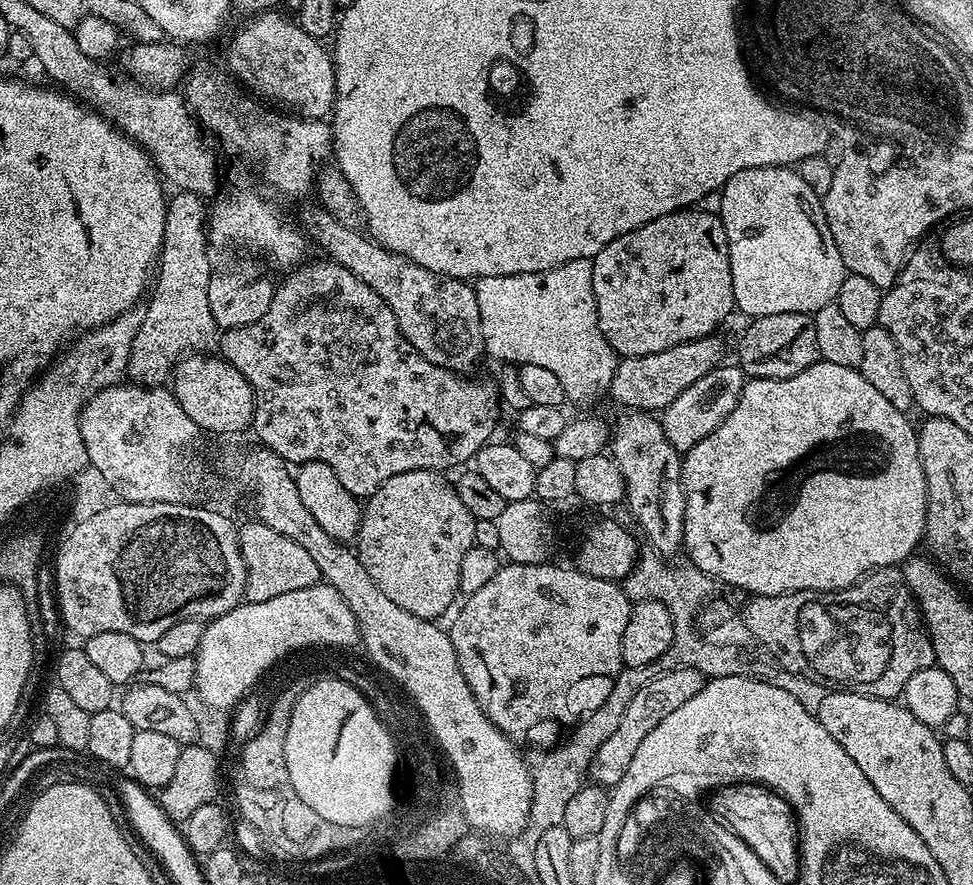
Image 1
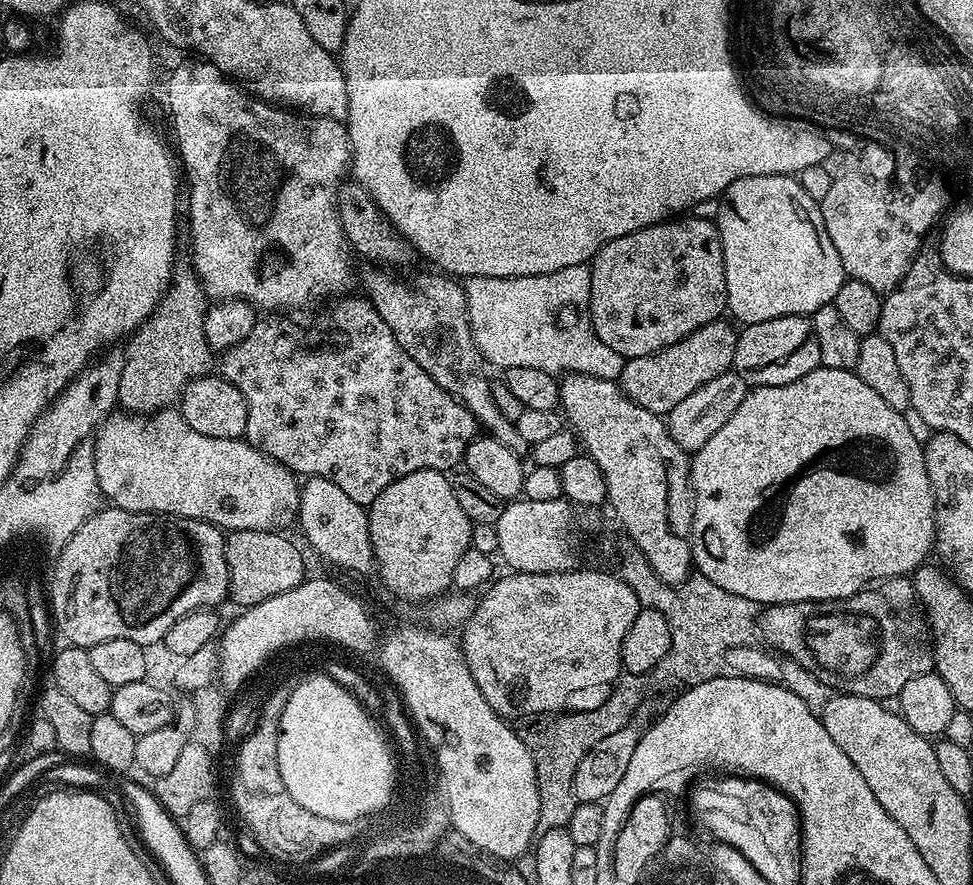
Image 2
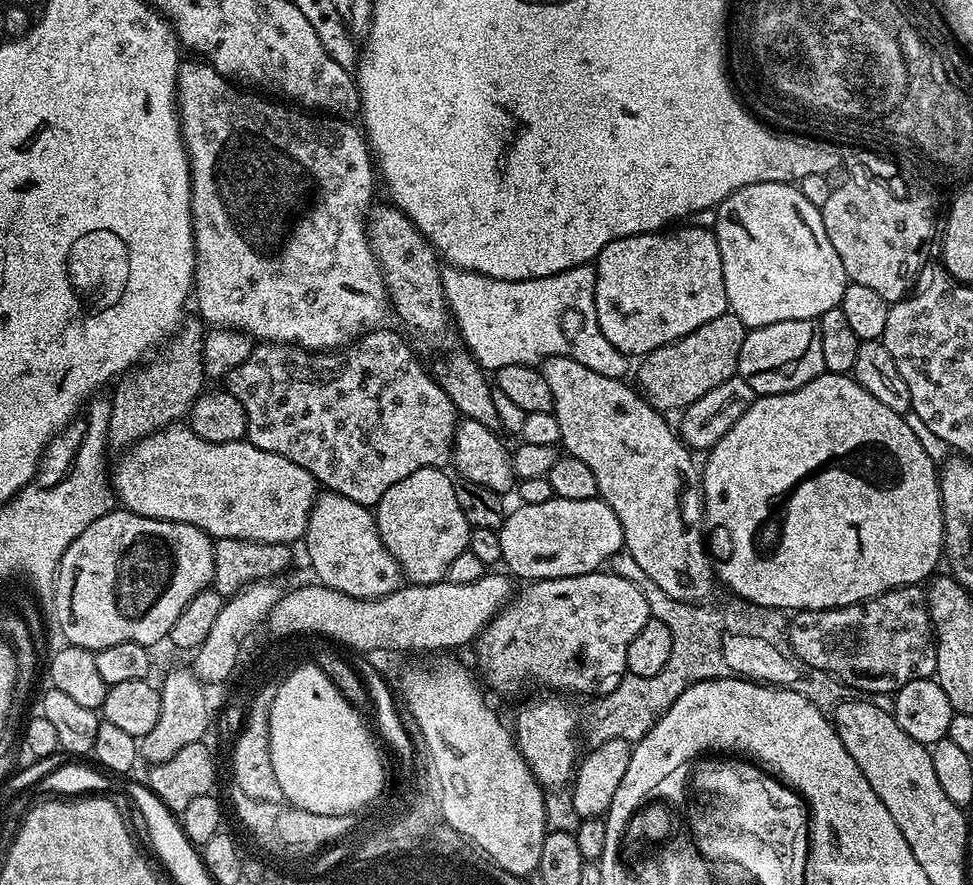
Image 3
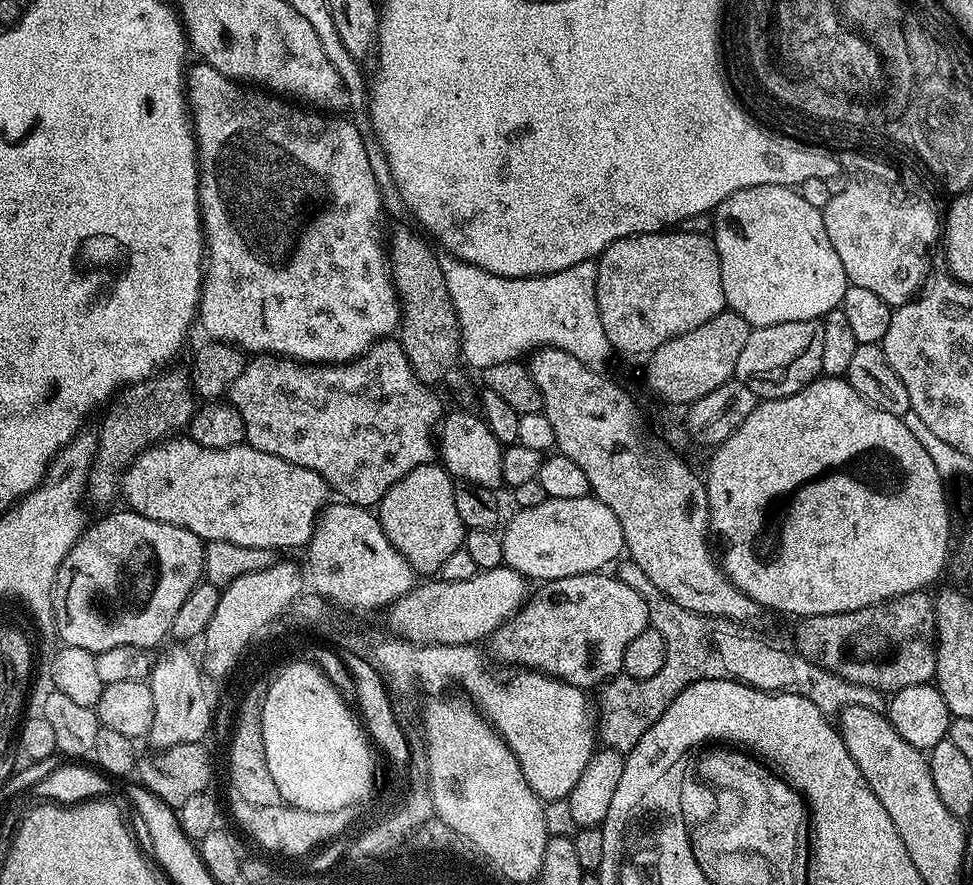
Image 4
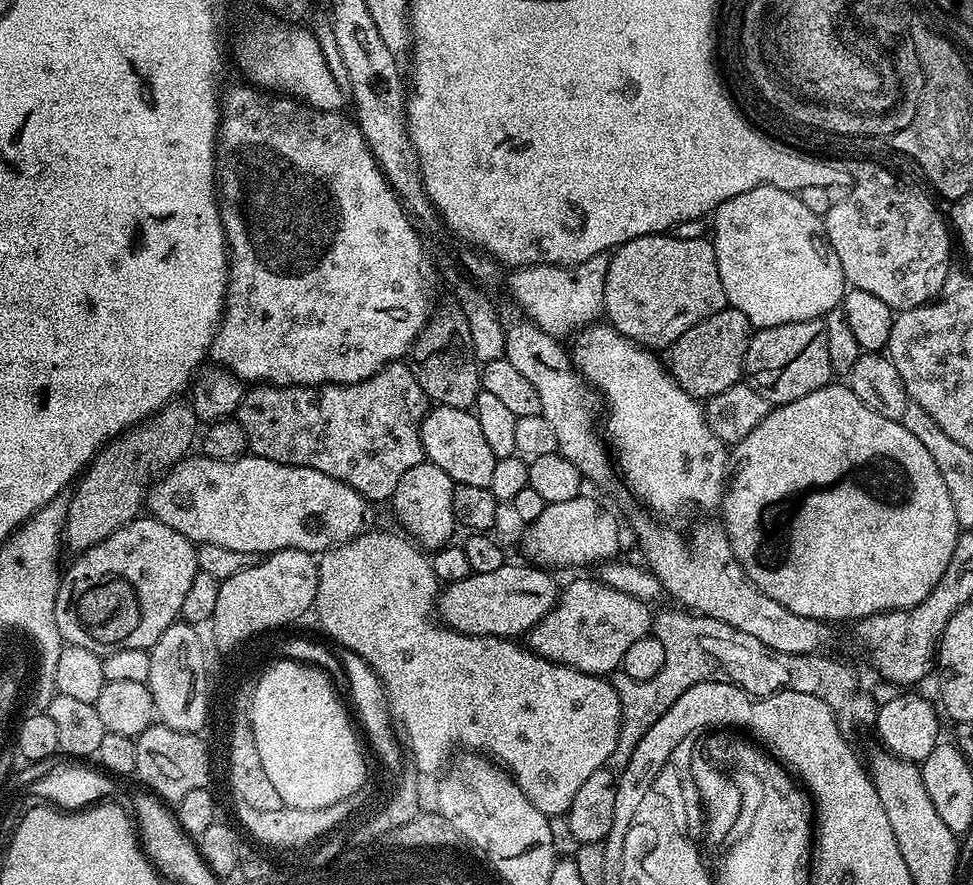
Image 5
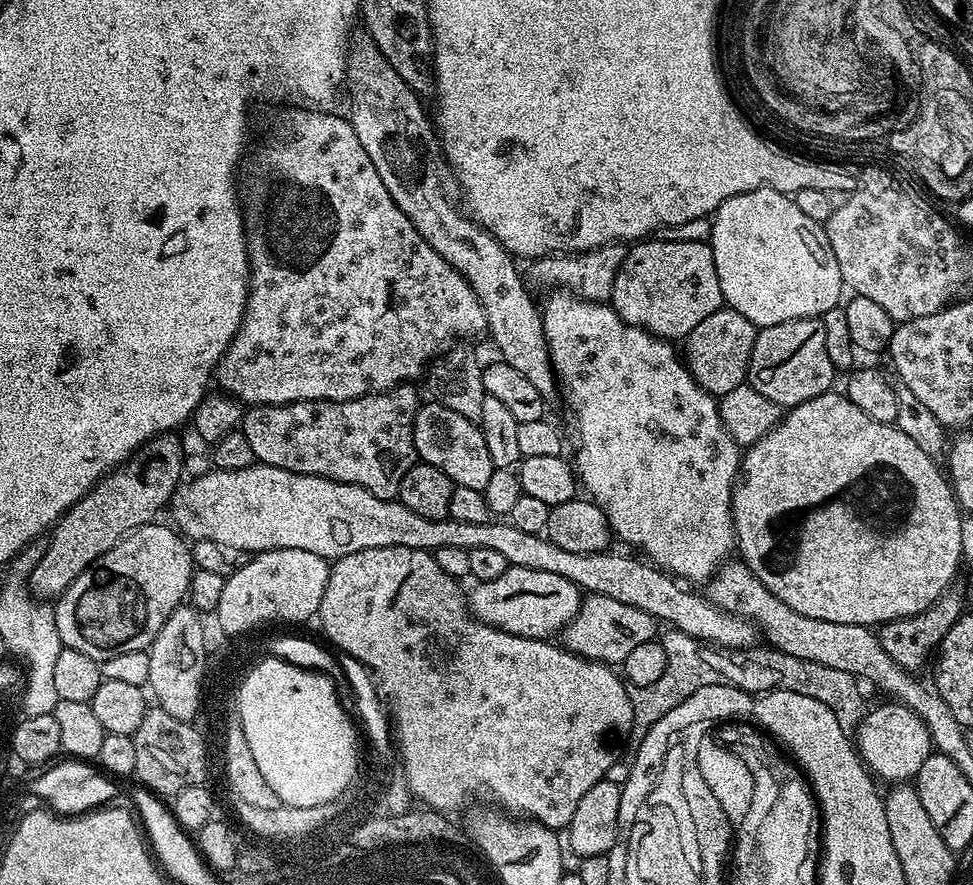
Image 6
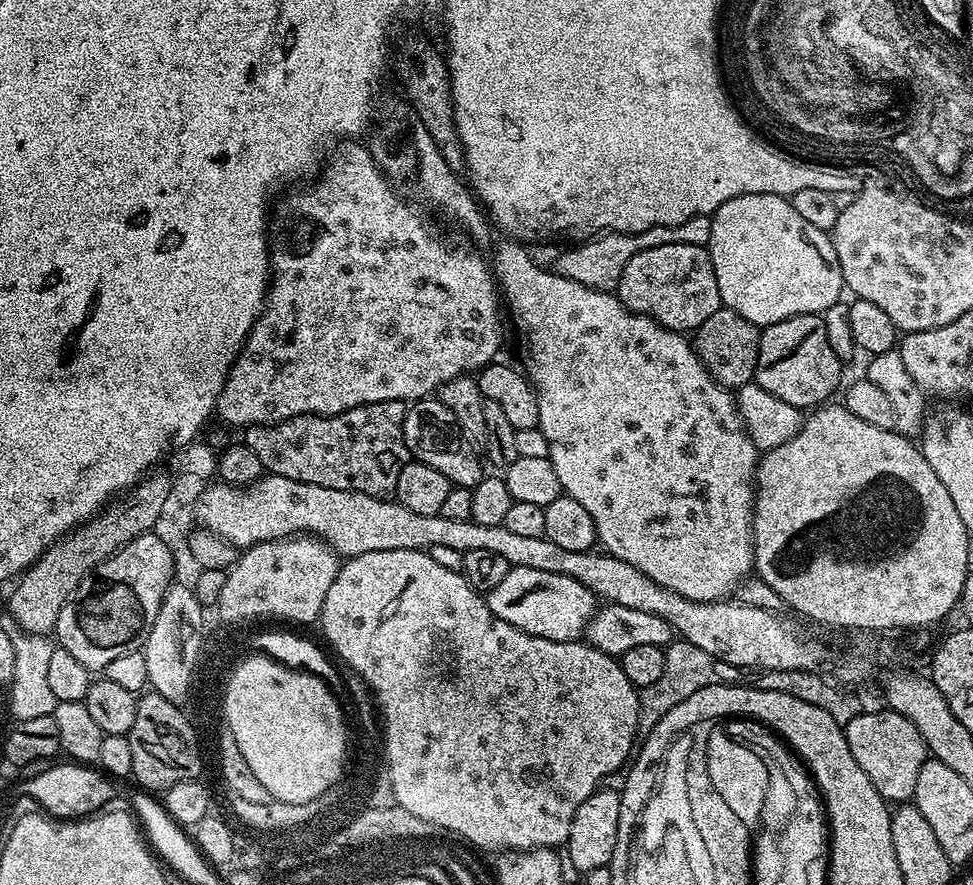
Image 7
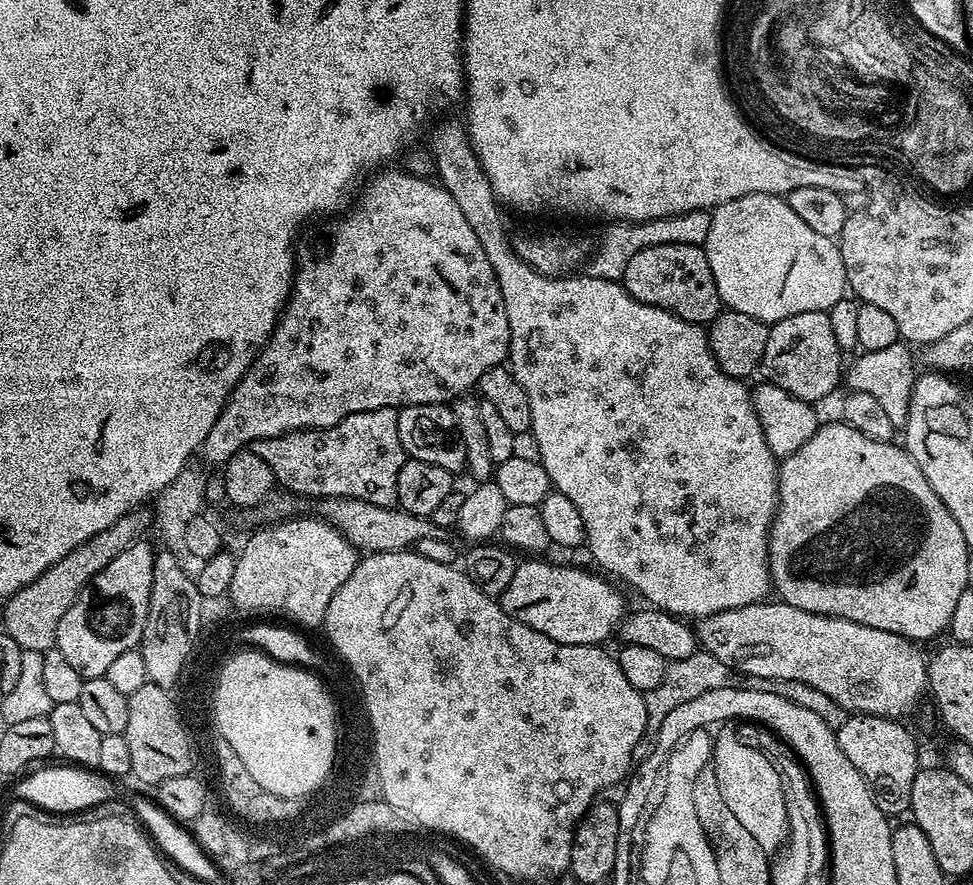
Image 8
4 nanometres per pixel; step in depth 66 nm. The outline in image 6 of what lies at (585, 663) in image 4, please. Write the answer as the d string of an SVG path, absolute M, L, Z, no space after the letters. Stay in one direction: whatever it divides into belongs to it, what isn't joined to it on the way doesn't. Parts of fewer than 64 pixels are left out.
M588 594L583 597L578 614L564 628L562 644L568 651L585 656L587 660L620 666L623 665L626 654L634 650L634 646L642 646L642 642L657 639L656 628L658 629L656 617L646 614L646 610L626 606L626 602L617 602L615 598Z

